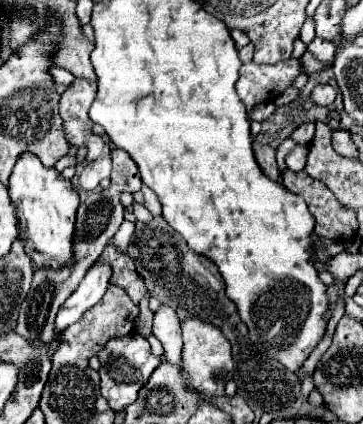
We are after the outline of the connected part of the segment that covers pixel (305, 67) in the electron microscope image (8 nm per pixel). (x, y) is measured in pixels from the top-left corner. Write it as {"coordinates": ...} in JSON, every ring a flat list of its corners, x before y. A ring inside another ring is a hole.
{"coordinates":[[306,50,304,56,302,56,302,72,312,74,312,72,318,72,318,70,324,70,324,66,320,66,320,62,316,62,312,58,312,54,308,54,308,50]]}

